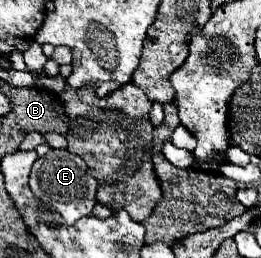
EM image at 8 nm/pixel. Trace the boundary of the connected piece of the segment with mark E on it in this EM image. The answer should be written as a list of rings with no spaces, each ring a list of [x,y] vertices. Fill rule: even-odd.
[[[65,148],[63,150],[51,150],[47,156],[39,158],[33,164],[31,190],[39,196],[39,200],[43,200],[51,208],[55,208],[63,216],[67,226],[73,226],[83,216],[91,216],[91,210],[97,204],[97,200],[95,200],[97,180],[89,176],[83,160],[79,156],[67,152]]]

